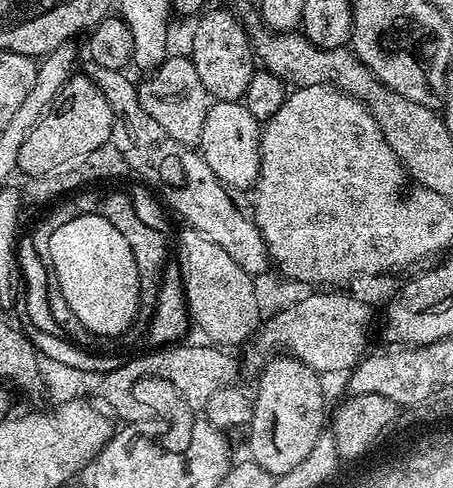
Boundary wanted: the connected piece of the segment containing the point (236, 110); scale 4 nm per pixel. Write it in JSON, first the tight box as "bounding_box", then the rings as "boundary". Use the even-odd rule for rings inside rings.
{"bounding_box":[198,101,262,192],"boundary":[[[213,101],[210,112],[206,116],[206,124],[202,124],[202,136],[198,143],[201,156],[210,164],[214,176],[222,180],[227,186],[233,186],[245,192],[251,191],[260,178],[260,135],[262,124],[244,106],[243,101],[239,102],[218,102]]]}

